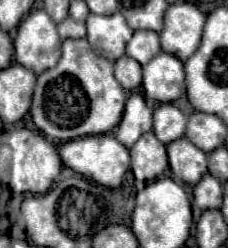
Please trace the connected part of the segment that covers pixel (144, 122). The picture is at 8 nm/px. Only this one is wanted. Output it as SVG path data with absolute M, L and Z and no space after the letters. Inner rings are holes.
M132 95L126 101L126 111L118 125L116 139L122 145L132 147L138 141L138 137L146 131L152 131L152 109L146 107L146 103L140 95Z

